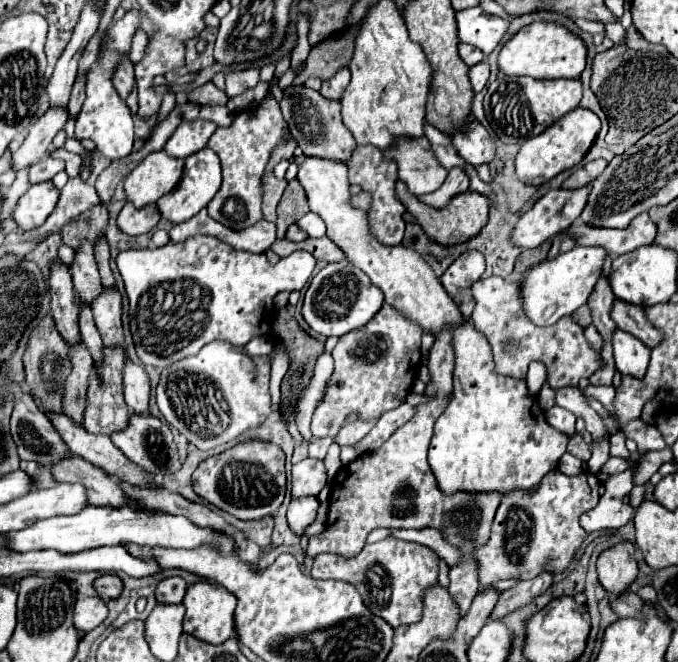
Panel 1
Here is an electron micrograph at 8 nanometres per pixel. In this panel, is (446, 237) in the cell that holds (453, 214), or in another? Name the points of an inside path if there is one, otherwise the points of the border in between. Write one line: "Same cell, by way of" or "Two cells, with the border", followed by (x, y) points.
Same cell, by way of (453, 226)

